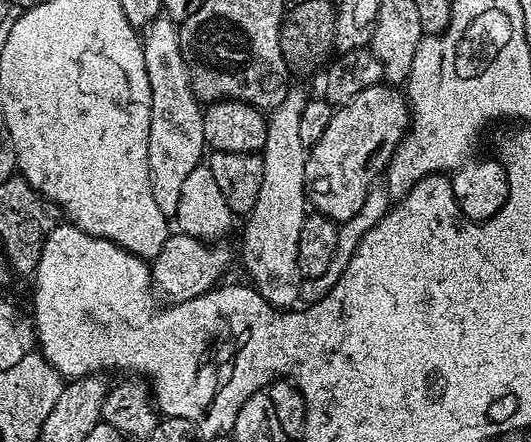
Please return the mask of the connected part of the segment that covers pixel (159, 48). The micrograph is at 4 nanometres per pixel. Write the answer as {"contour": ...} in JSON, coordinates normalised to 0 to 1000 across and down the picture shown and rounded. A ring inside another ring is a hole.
{"contour":[[[311,38],[284,48],[266,72],[271,138],[279,156],[279,192],[286,201],[286,265],[279,292],[279,391],[286,446],[301,464],[301,482],[316,491],[335,484],[339,428],[354,391],[382,367],[392,335],[384,319],[382,235],[358,199],[354,147],[339,120],[337,54]]]}

